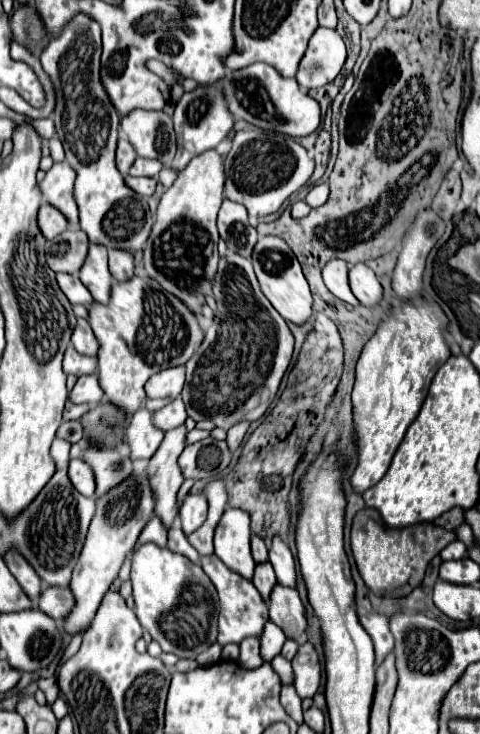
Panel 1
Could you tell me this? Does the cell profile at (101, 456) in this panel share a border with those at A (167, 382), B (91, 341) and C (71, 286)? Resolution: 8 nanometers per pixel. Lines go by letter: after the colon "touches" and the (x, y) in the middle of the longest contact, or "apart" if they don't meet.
A: apart
B: apart
C: apart

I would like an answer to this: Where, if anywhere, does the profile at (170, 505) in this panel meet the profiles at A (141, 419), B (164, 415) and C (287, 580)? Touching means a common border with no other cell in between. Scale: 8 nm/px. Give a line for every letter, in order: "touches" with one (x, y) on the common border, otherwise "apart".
A: touches (157, 448)
B: touches (174, 428)
C: apart

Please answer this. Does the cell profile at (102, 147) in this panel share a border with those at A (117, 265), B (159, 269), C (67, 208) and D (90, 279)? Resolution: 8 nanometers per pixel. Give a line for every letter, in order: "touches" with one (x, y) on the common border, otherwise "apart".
A: touches (121, 248)
B: touches (149, 232)
C: touches (74, 190)
D: touches (100, 244)

